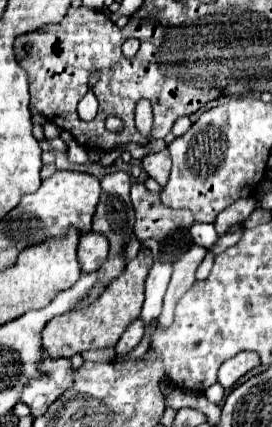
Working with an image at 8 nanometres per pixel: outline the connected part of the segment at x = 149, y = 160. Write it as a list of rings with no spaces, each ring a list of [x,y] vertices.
[[[160,150],[160,152],[152,152],[148,156],[142,158],[142,166],[148,172],[148,176],[152,176],[160,186],[166,186],[168,176],[170,176],[170,154],[168,150]]]

